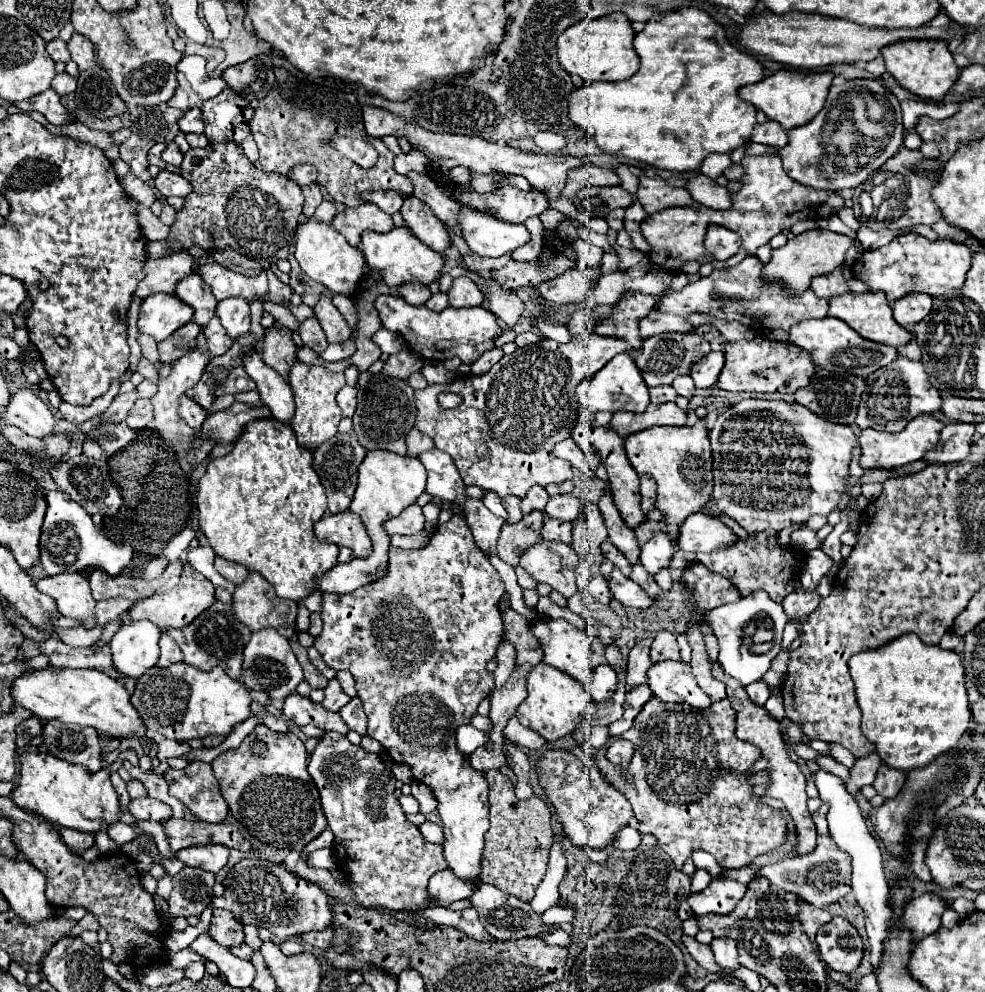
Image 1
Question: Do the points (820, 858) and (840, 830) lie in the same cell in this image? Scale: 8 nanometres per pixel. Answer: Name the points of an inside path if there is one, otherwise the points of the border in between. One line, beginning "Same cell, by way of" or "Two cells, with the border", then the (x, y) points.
Two cells, with the border (824, 804), (828, 806), (826, 818), (831, 837), (843, 851), (849, 853), (852, 859), (851, 895)

